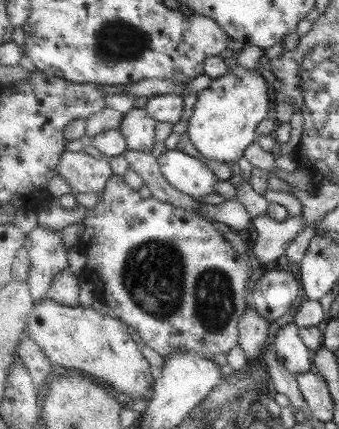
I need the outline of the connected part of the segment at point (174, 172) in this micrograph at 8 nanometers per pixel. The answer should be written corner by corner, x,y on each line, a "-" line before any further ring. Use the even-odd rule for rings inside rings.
175,148
163,152
158,161
169,184
181,192
197,200
218,192
216,172
197,157

